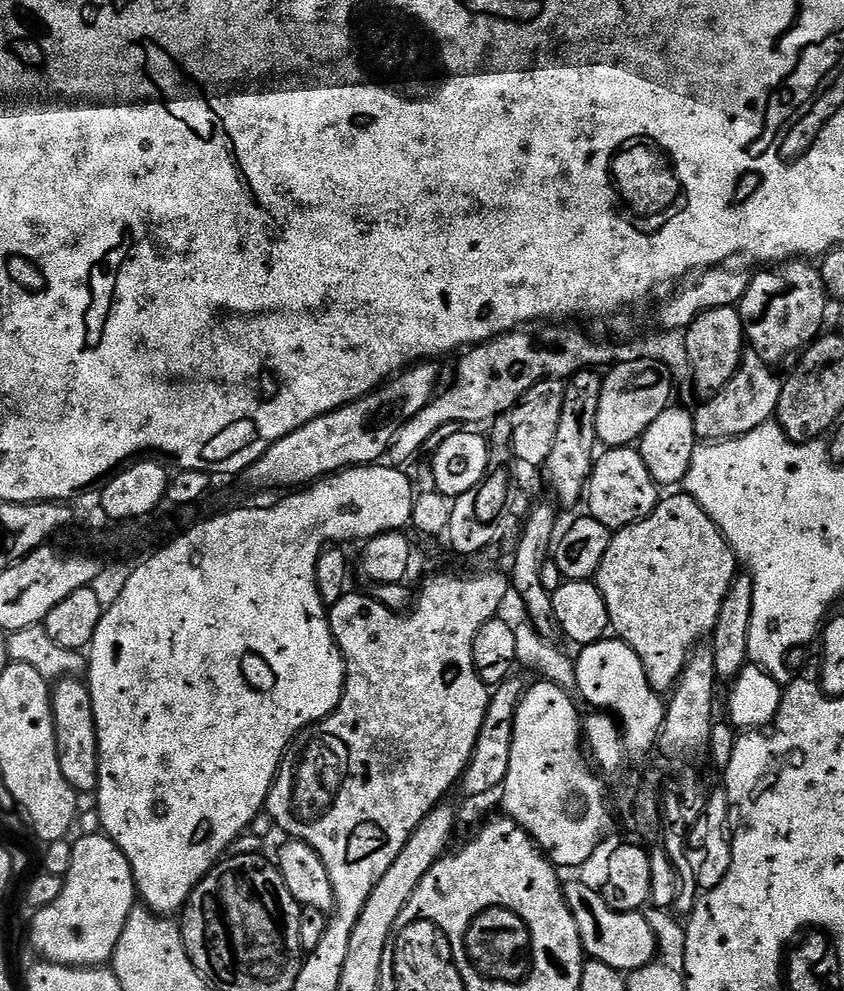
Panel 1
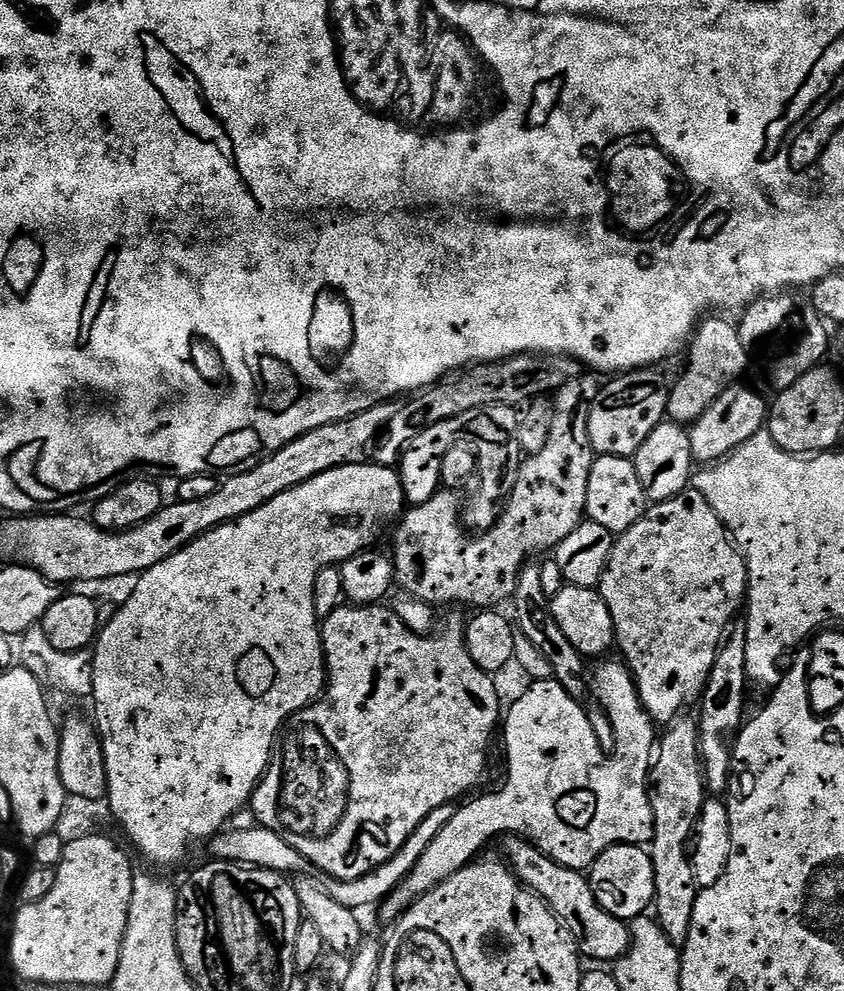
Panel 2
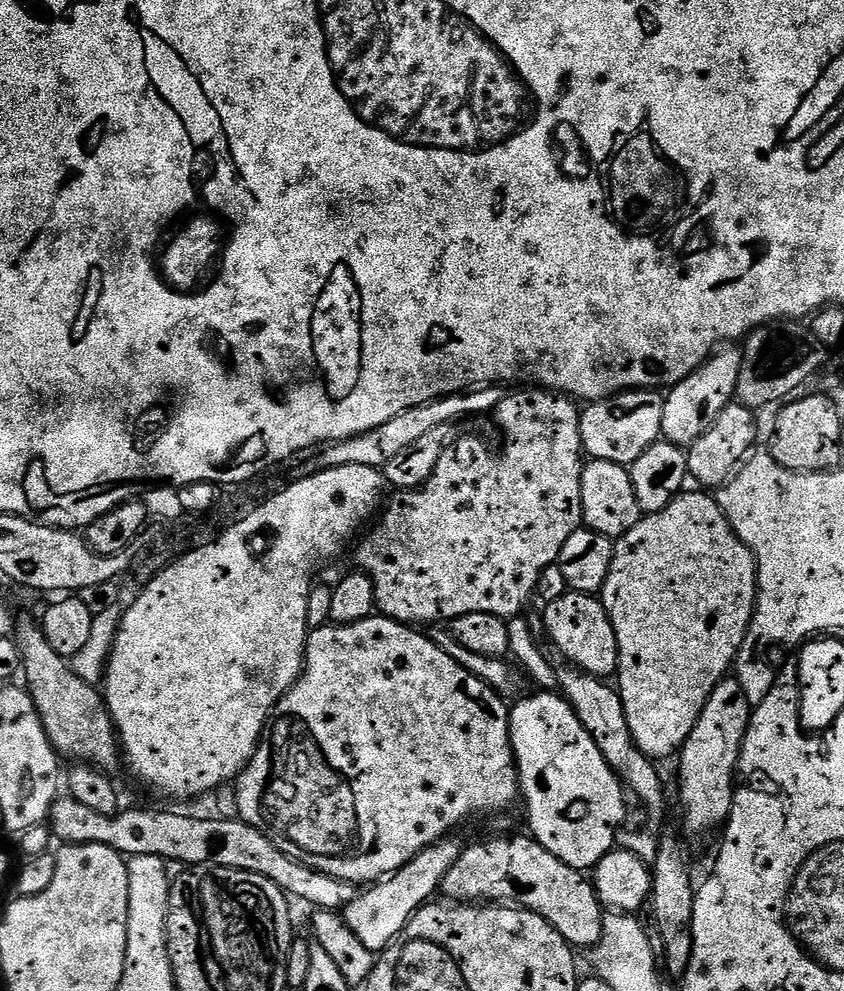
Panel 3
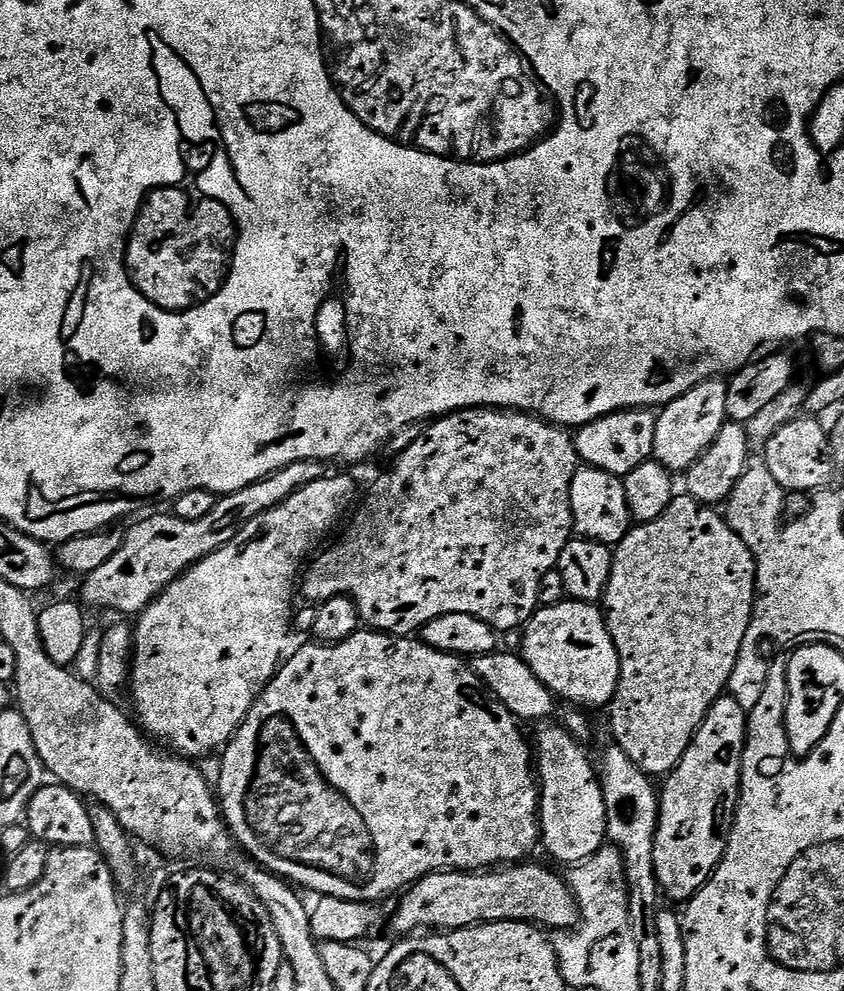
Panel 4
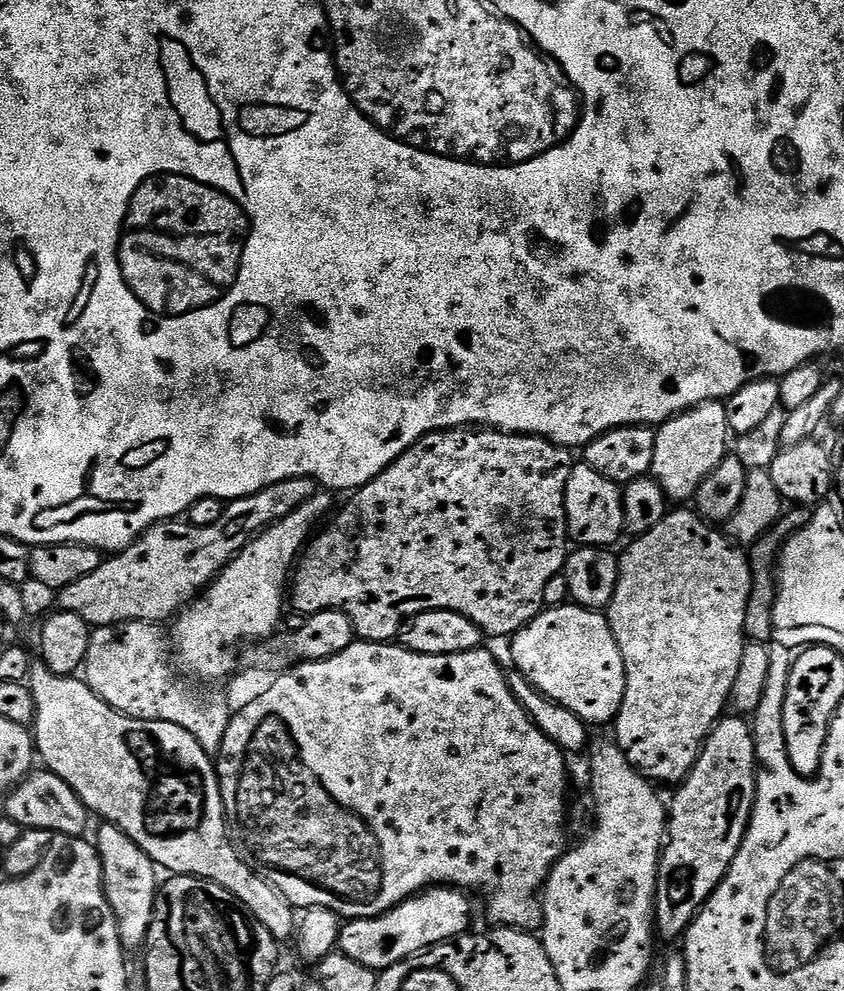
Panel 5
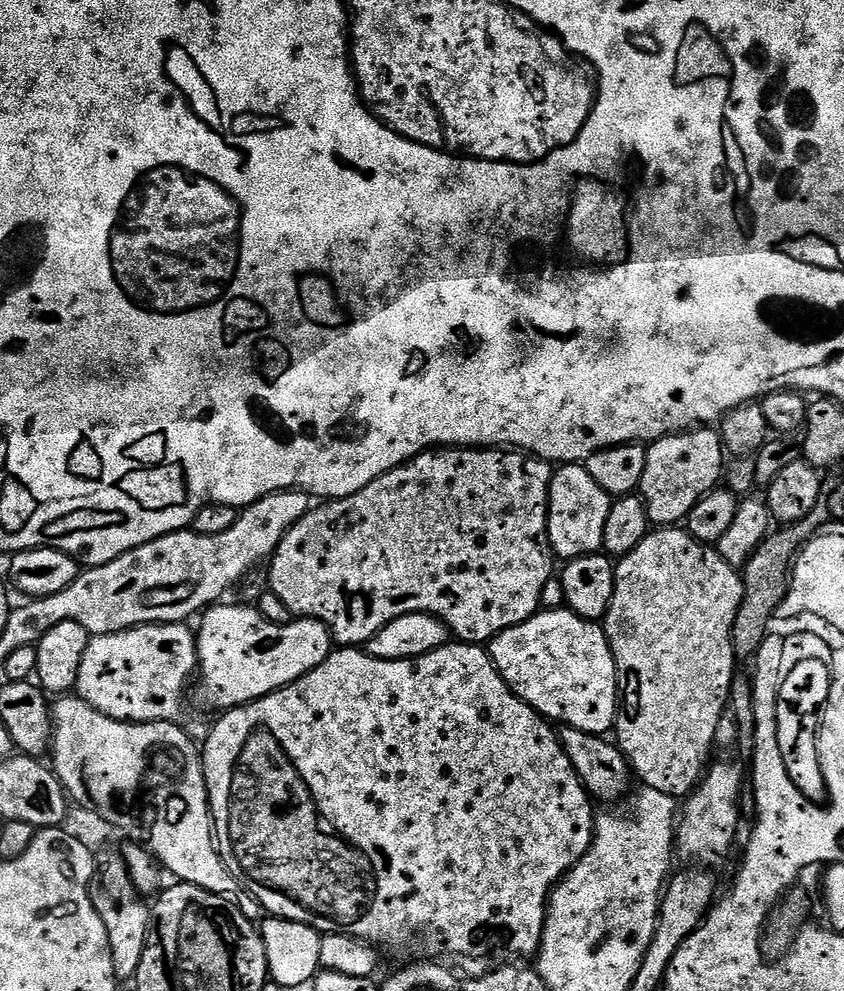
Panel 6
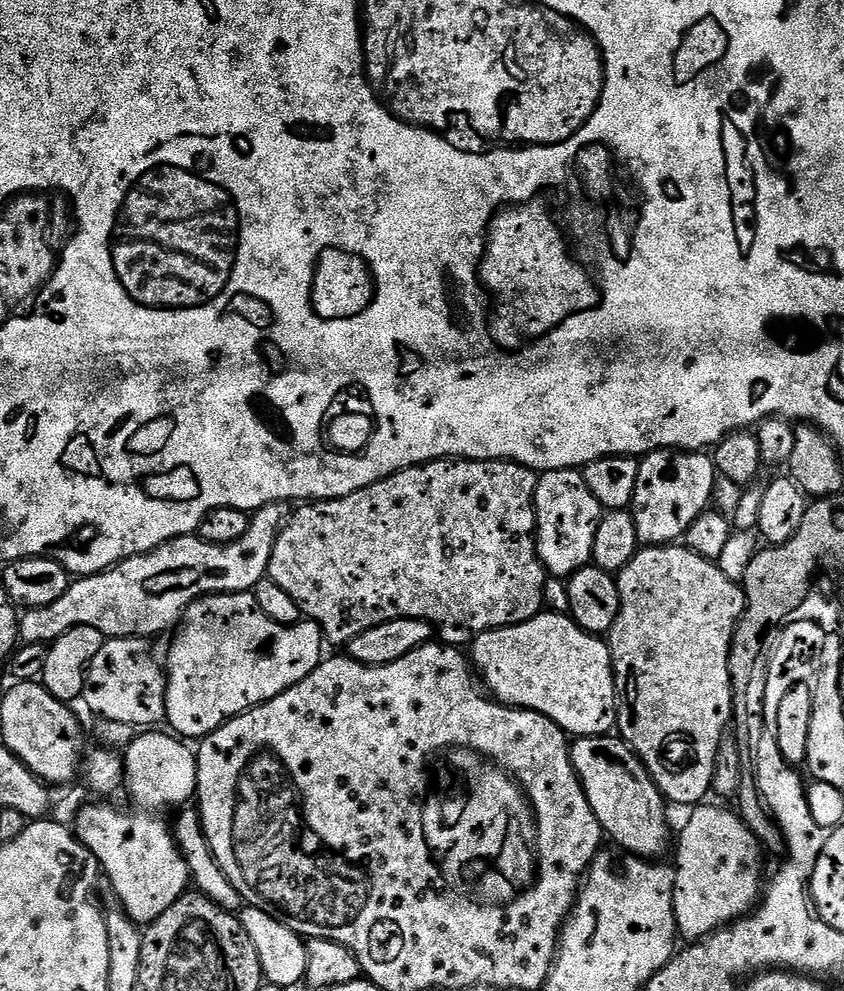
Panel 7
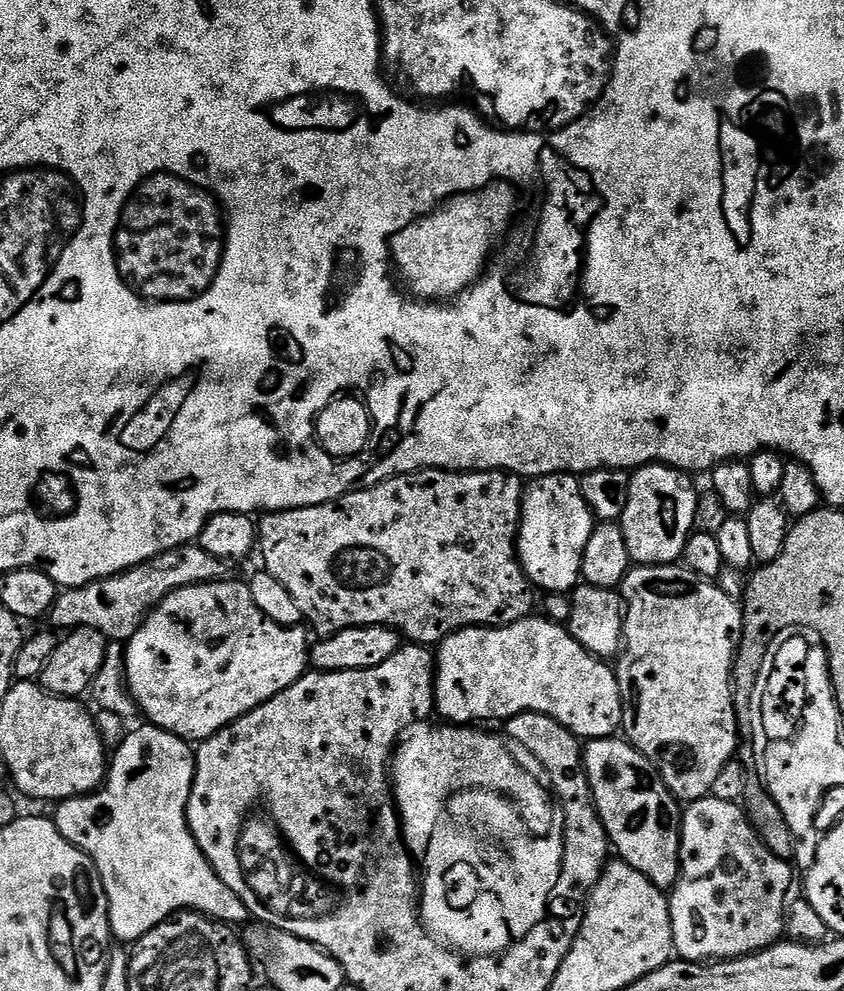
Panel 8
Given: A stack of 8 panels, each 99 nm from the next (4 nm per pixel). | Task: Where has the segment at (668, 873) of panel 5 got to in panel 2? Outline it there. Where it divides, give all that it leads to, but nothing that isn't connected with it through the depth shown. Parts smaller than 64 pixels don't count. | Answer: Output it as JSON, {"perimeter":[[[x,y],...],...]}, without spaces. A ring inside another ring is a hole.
{"perimeter":[[[736,622],[729,627],[728,634],[714,658],[714,666],[710,670],[710,678],[704,687],[704,694],[698,701],[698,723],[700,726],[700,757],[704,760],[704,779],[709,793],[720,794],[727,789],[732,776],[732,749],[730,737],[739,733],[745,723],[744,695],[750,689],[747,676],[748,659],[748,625]]]}

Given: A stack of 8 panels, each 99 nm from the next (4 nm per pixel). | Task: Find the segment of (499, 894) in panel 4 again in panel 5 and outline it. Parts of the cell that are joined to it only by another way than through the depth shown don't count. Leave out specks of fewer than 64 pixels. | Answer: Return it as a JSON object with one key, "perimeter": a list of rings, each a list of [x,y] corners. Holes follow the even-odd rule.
{"perimeter":[[[447,886],[425,888],[423,892],[403,900],[388,912],[365,920],[349,920],[340,929],[338,951],[346,958],[354,958],[354,962],[362,962],[362,966],[380,974],[384,969],[394,966],[403,960],[411,960],[417,952],[434,948],[438,944],[447,944],[465,935],[472,924],[472,900],[467,891]]]}

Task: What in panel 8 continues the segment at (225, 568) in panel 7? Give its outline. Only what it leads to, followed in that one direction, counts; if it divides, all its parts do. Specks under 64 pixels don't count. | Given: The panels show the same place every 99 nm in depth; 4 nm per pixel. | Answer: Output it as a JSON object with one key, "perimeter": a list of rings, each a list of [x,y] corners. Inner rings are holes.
{"perimeter":[[[185,546],[163,552],[161,556],[147,560],[137,568],[128,568],[117,576],[108,576],[81,588],[61,591],[52,603],[51,627],[56,630],[93,628],[107,636],[109,641],[127,642],[144,623],[144,617],[174,590],[191,584],[208,584],[211,580],[219,580],[225,575],[224,568],[225,561],[206,554],[206,550],[198,546]]]}

